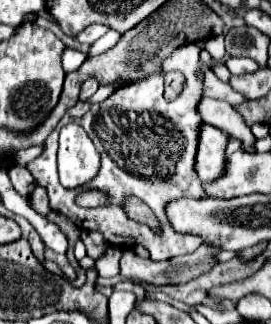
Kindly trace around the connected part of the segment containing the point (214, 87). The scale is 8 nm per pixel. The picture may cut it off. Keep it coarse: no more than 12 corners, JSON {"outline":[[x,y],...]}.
{"outline":[[211,69],[205,77],[205,97],[245,103],[241,93],[219,81]]}

